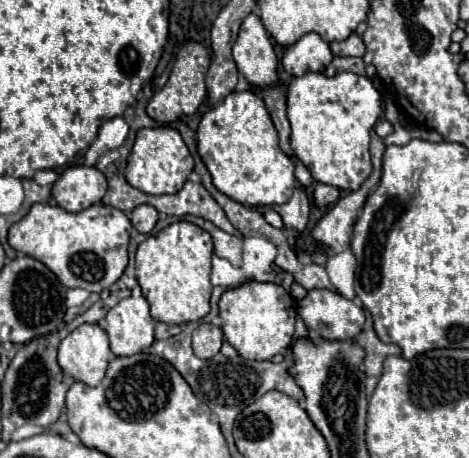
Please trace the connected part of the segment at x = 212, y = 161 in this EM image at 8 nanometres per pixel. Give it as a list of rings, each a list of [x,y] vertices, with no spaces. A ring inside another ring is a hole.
[[[231,92],[207,110],[197,128],[197,152],[219,192],[245,206],[285,204],[297,186],[295,164],[279,148],[279,136],[267,106],[255,92]]]

